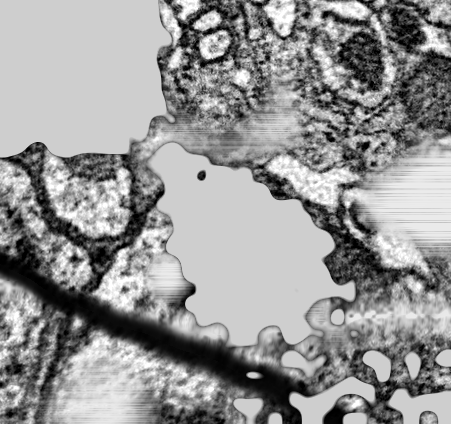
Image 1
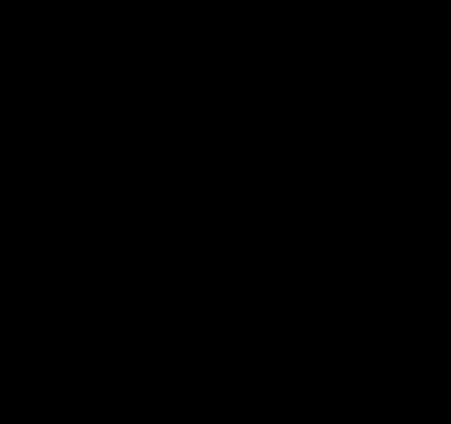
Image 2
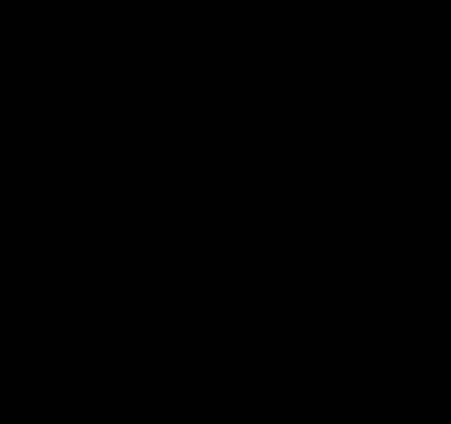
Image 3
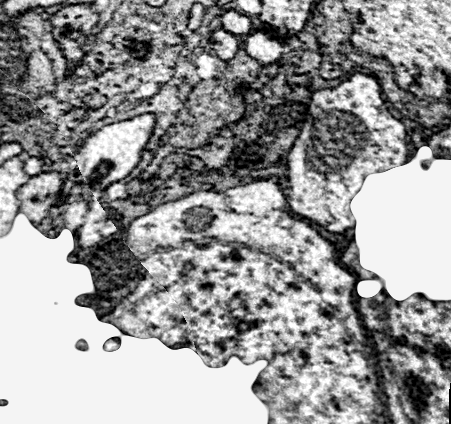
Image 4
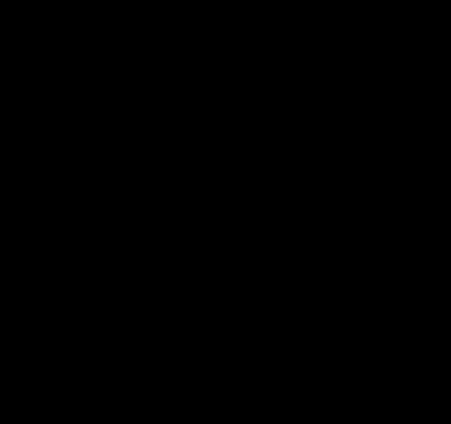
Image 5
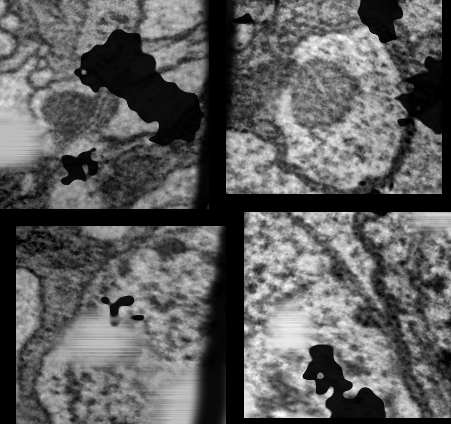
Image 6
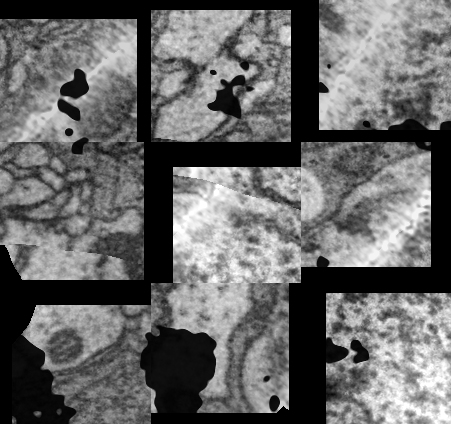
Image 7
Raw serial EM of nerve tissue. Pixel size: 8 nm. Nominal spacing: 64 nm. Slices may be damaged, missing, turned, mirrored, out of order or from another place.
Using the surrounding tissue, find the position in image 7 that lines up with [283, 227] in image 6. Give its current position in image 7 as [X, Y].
[274, 243]

